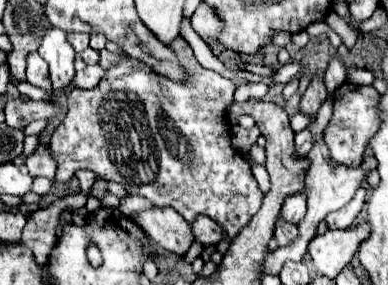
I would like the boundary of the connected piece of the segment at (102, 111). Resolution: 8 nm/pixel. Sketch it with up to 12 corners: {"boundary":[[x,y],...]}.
{"boundary":[[181,36],[179,82],[131,58],[67,94],[55,180],[85,168],[225,254],[263,198],[233,150],[235,82]]}

